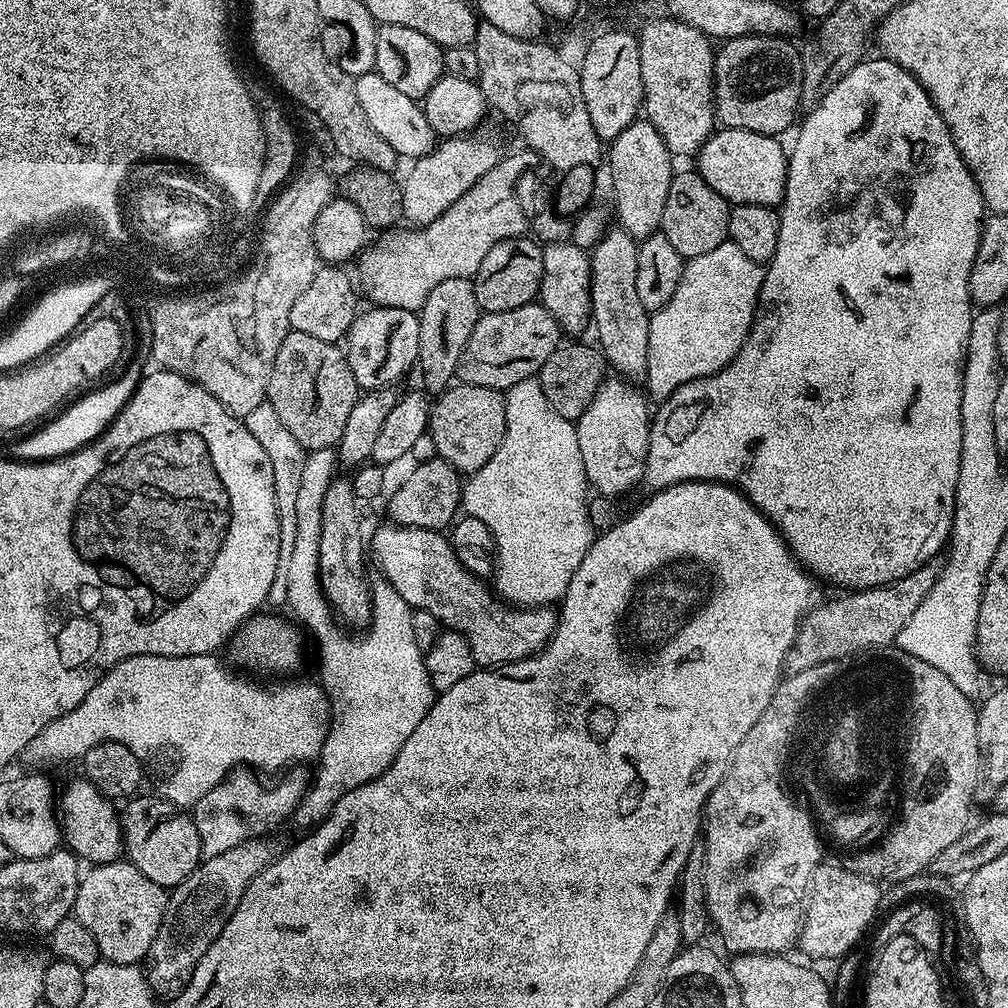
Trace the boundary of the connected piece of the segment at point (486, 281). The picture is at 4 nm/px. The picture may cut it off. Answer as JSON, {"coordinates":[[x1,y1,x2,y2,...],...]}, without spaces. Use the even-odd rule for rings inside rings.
{"coordinates":[[527,235,512,236,509,240,498,242,498,246,494,246,494,250,490,250,486,258,482,258,482,266,478,266,472,280,481,313,518,310,518,306,526,306,539,297,544,273,542,270,544,250,535,239,534,241,528,239]]}

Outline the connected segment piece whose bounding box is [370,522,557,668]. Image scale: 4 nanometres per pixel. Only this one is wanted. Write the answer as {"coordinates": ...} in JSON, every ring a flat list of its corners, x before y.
{"coordinates":[[384,522,384,525,377,530,376,533,371,533,370,536,370,556,376,559,376,564,380,567,380,572,383,579,393,588,398,590,398,594,402,594,402,598,406,603,408,603,414,610,421,608,426,610,430,614,434,614,434,618,438,618,441,625,445,629,460,632,466,638,466,642,470,646,472,651,472,659,475,661,480,668,499,668,502,664,512,664,515,660,526,660,530,656,536,655,548,645,548,640,551,639,552,635,556,632,556,618,557,613,553,611,551,607,541,606,538,608,522,608,519,606,513,606,507,602,501,602,493,593,490,591,488,593,488,588,481,577,476,576,470,570,466,570,466,566,462,566,462,562,458,562,456,557,456,551,452,548,452,541,443,531,435,532,434,530,422,530,421,528,403,528,401,524,393,524,391,522]]}

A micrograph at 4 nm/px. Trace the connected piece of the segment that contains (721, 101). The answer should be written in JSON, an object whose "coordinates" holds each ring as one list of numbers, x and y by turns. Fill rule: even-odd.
{"coordinates":[[739,36,725,40,715,49,712,61,712,99,716,119,723,127,754,130,758,134,779,137,792,123,795,125,796,111,802,108,802,62,797,45,782,36]]}

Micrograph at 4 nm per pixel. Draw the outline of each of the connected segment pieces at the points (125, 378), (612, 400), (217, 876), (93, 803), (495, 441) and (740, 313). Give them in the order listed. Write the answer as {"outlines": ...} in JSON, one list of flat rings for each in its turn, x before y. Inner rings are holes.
{"outlines":[[[141,337,133,360,126,371,114,380,116,382,77,397,72,402,74,404,70,408,65,407,56,417,52,418,54,419,52,422,47,421,40,426,42,427,40,430,16,443,11,455,25,462,40,462,45,459,71,455,77,449,83,448,85,444,94,441,116,419,117,414,131,398,133,390,143,379,146,370,144,364,148,362,148,357,151,355,151,347,151,337]],[[608,378,600,385,598,394,586,406,586,410,575,421,578,434,578,446,582,449,582,466,586,466,586,478,593,489,596,488,604,496,620,496,628,492,644,479,644,467,648,457,648,435,652,429,652,416,648,404,650,400,643,391,640,392,635,383,623,378]],[[264,838,247,840,238,846,230,846,230,850,222,850,222,854,201,859,199,866,177,888,171,889,168,909,164,911,164,921,146,957,148,985,152,987,153,993,157,997,171,998,187,986,188,979,194,974,194,966,198,966,202,954,206,954,206,950,210,950,214,938,218,938,218,934,222,934,226,922,234,914,242,894,246,894,252,879,266,865,272,863,274,851,272,852,271,846,266,841,267,839]],[[72,780,58,796,58,819,63,843,89,865,109,864,124,856,124,830,117,805,103,796,88,780]],[[469,384,445,389,429,411,428,434,434,440,439,459,450,462,462,474,481,469,497,452,505,434,504,397,499,389]],[[726,242,722,246,716,247,715,250,709,250,707,254,693,256,685,263,684,273,678,282,678,290,674,290,674,298,670,298,670,302,666,302,666,306,662,306,648,317,650,322,650,354,648,355,648,375,646,377,648,388,646,387,646,392,653,401,659,402,670,398,670,394,674,394,674,390,678,390,683,384,694,382,707,376,715,376,716,373,721,372,733,360,740,347,743,346,744,340,748,337,748,331,752,329,752,319,756,316,756,310,760,302,764,273,765,269,761,264,754,262,754,258,749,258,743,250,738,250,738,246,731,242]]]}

